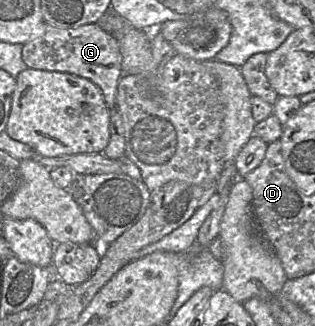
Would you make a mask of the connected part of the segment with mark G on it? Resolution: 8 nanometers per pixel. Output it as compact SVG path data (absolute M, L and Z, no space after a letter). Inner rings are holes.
M45 23L43 35L23 45L22 59L28 68L71 73L90 80L102 91L109 109L116 107L118 84L123 76L121 53L117 40L98 24L62 29Z

